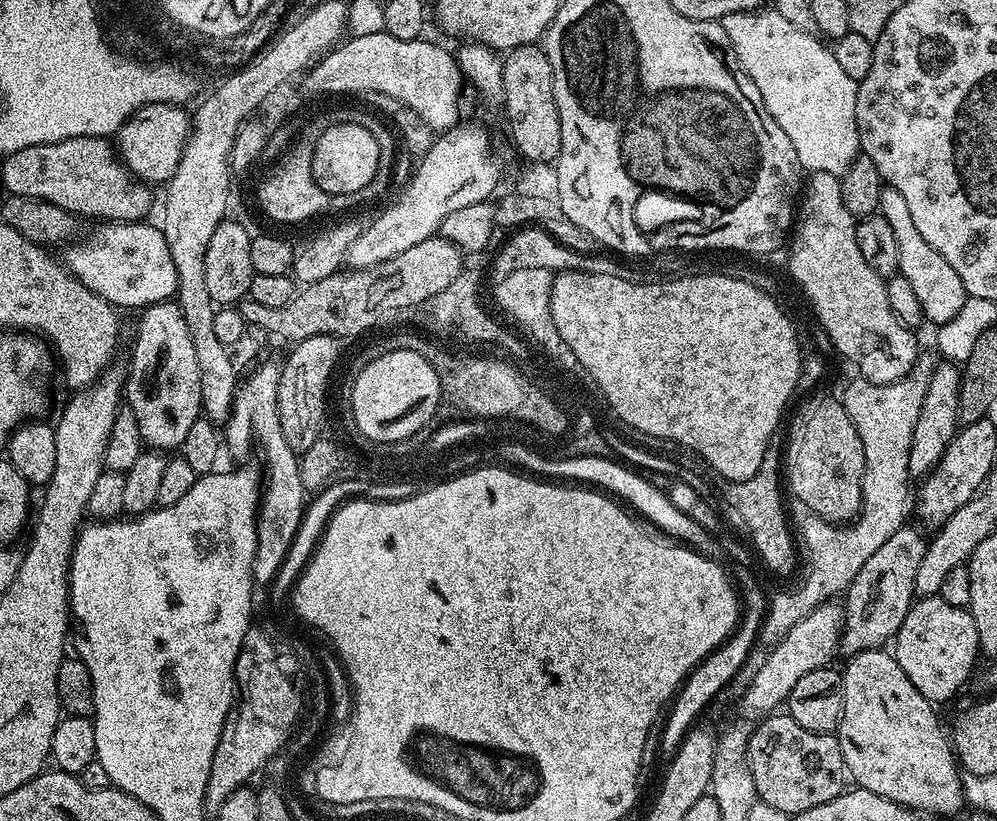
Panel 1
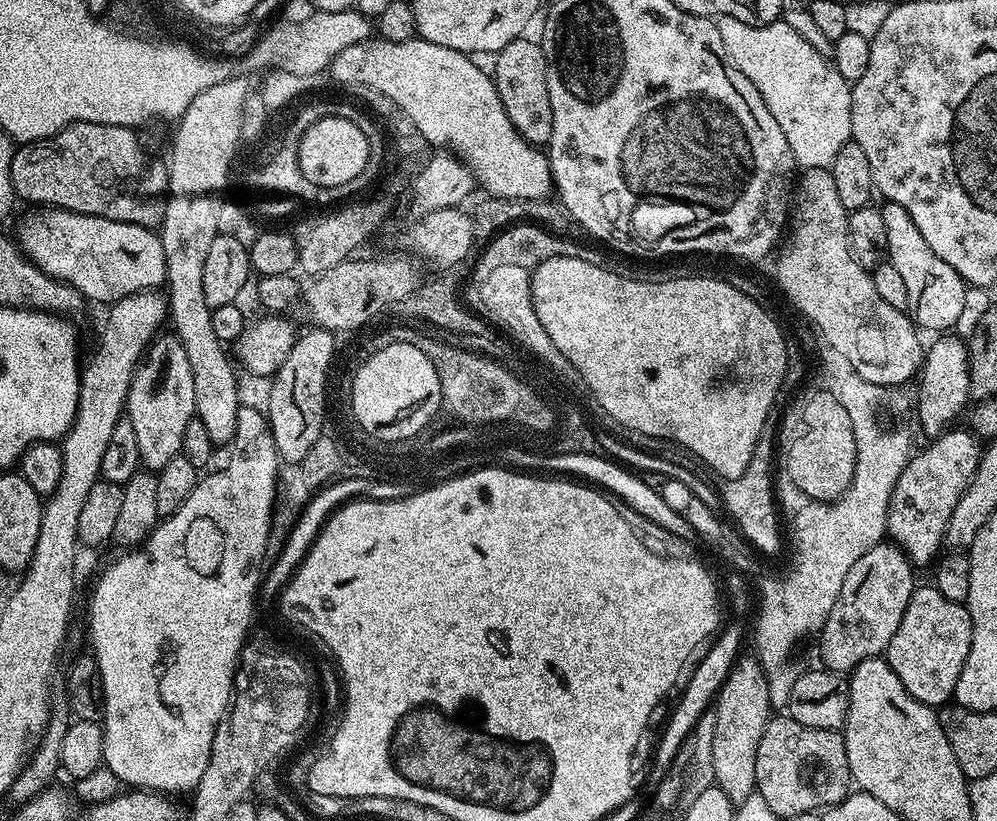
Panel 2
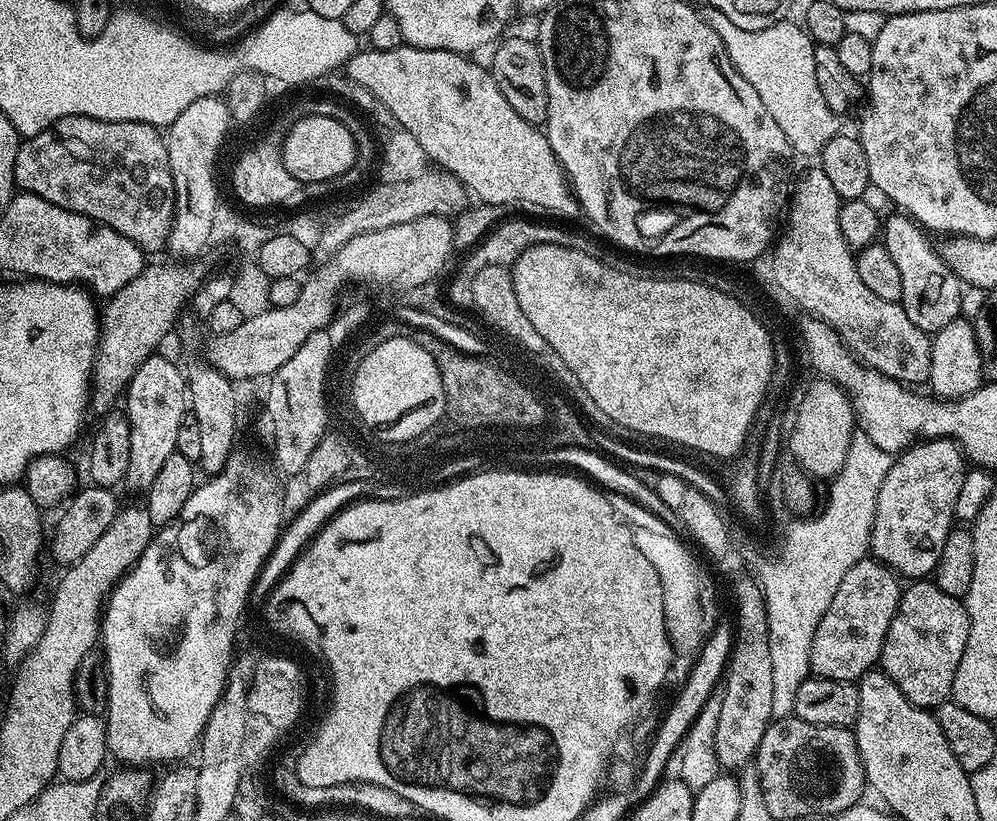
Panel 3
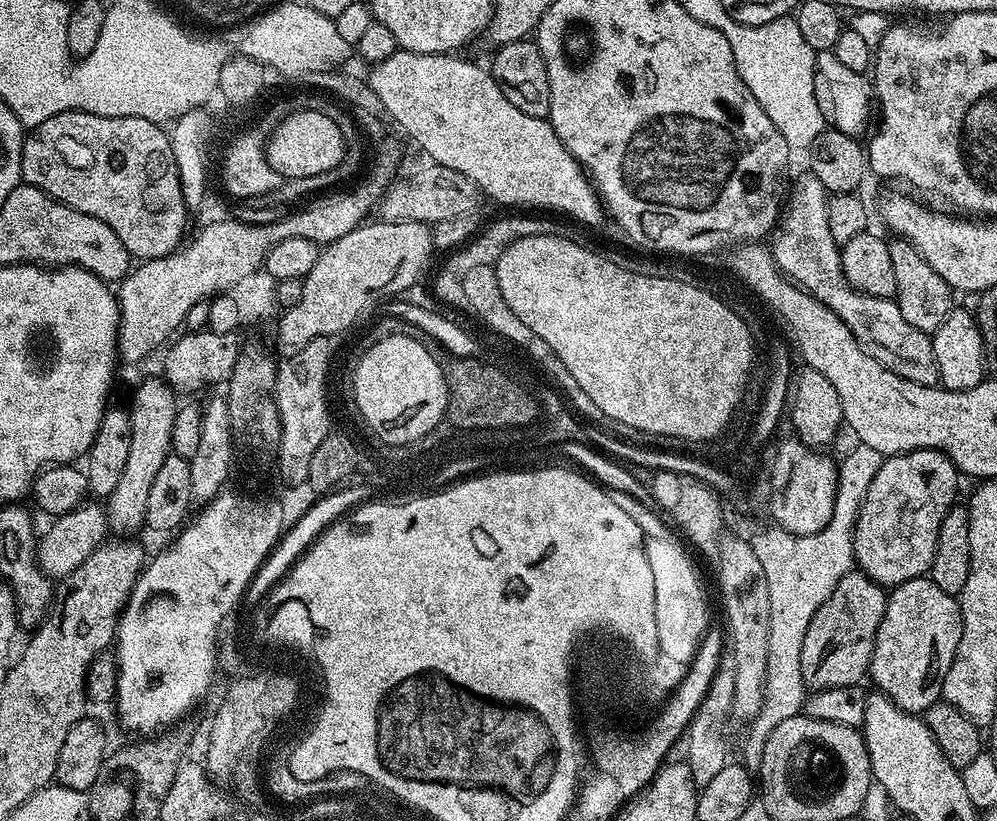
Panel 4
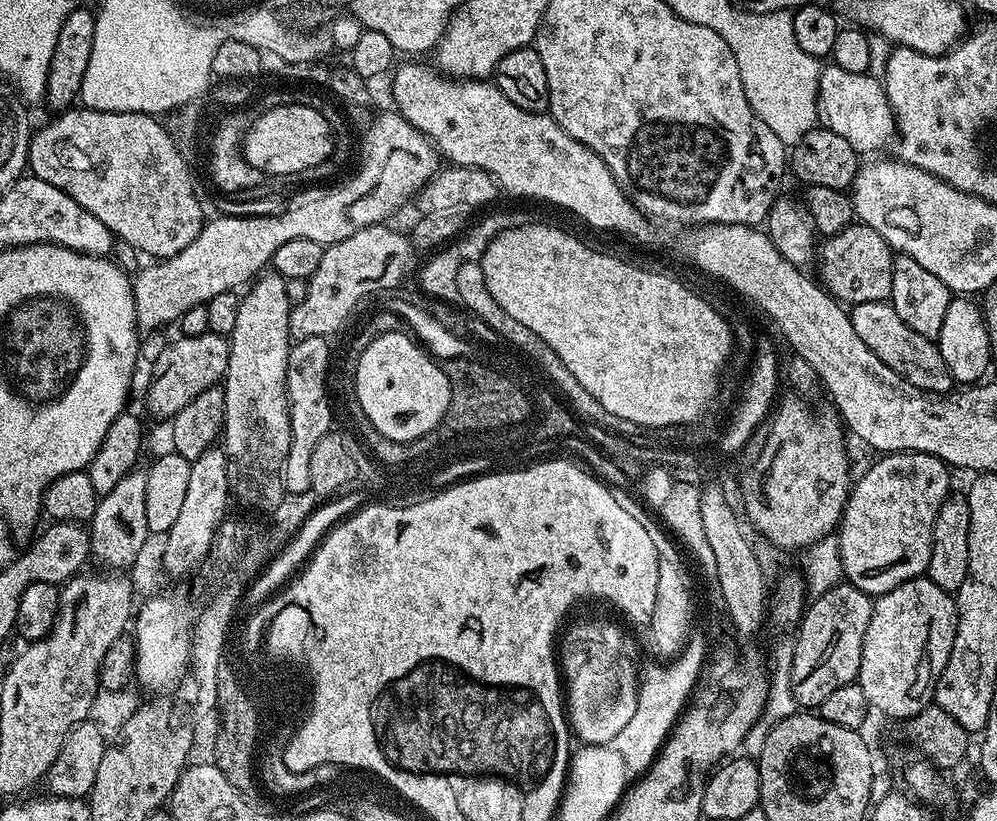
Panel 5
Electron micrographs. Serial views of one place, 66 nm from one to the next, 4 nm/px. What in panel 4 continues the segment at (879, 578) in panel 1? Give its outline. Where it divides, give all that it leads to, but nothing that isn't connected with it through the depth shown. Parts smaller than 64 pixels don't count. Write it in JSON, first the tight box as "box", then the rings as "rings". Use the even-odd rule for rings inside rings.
{"box":[802,570,888,692],"rings":[[[853,570],[834,586],[834,594],[822,602],[818,614],[810,618],[810,626],[806,630],[806,638],[802,642],[802,678],[805,689],[817,692],[834,686],[859,685],[860,679],[869,675],[874,654],[874,642],[878,634],[878,626],[884,617],[888,605],[888,592],[881,585],[875,584],[865,572]]]}

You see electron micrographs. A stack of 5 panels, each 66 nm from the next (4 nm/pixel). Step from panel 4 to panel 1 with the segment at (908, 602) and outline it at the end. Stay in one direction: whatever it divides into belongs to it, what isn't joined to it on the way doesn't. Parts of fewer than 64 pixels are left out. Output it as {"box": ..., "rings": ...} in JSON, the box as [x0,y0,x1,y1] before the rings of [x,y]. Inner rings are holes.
{"box":[894,594,981,706],"rings":[[[939,594],[919,597],[906,614],[894,637],[894,655],[902,674],[914,682],[918,694],[941,706],[956,696],[956,691],[972,676],[976,656],[981,655],[978,626],[967,608],[950,606]]]}

